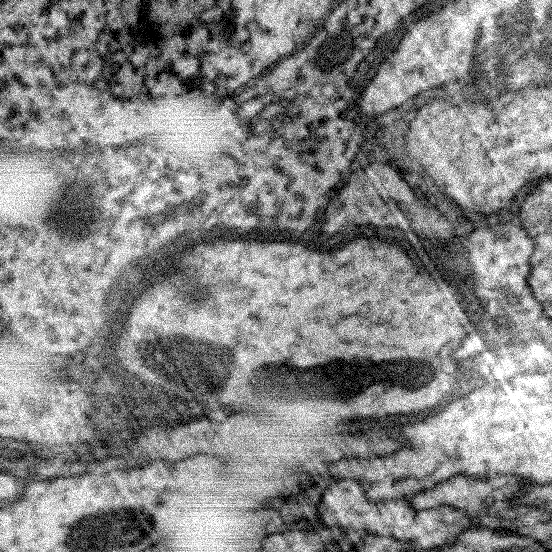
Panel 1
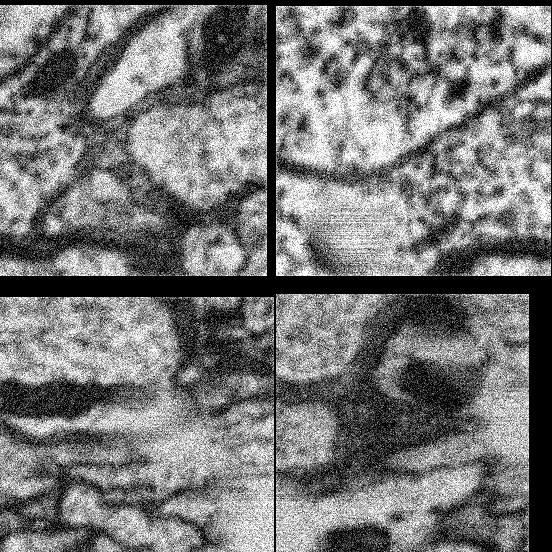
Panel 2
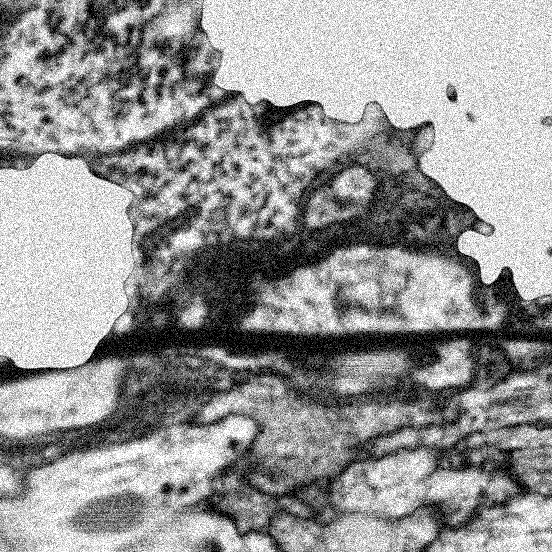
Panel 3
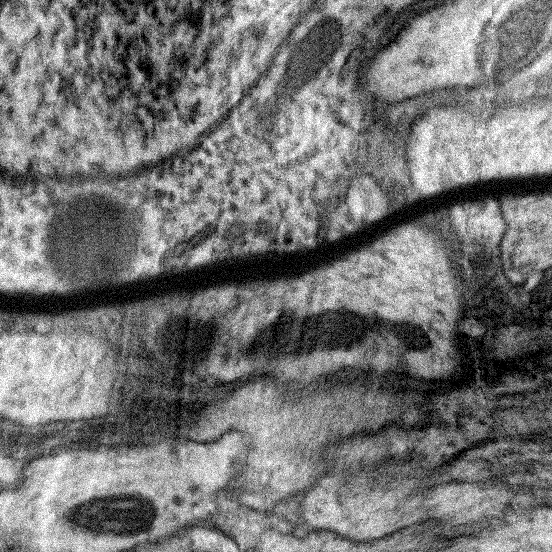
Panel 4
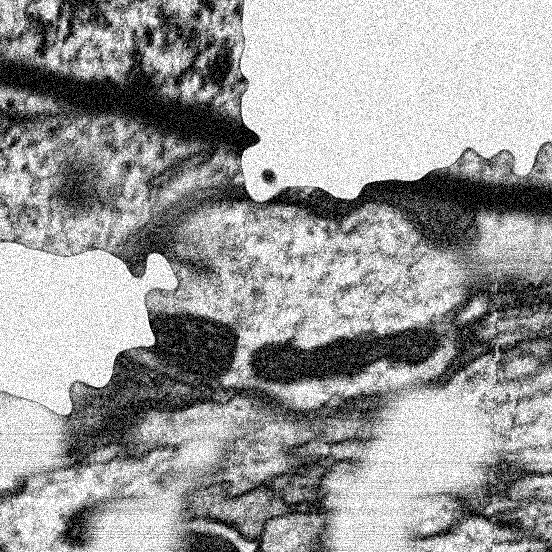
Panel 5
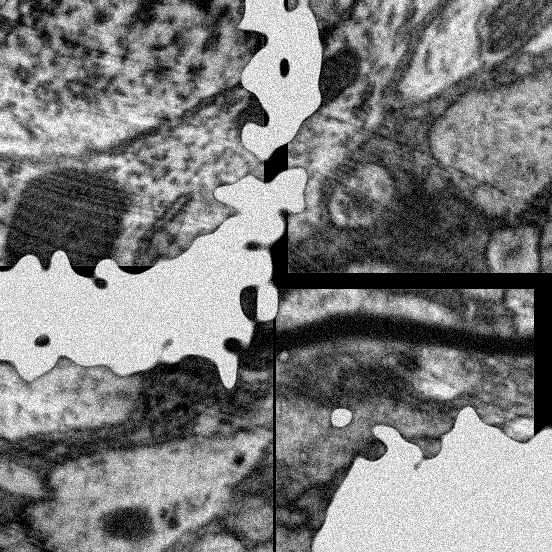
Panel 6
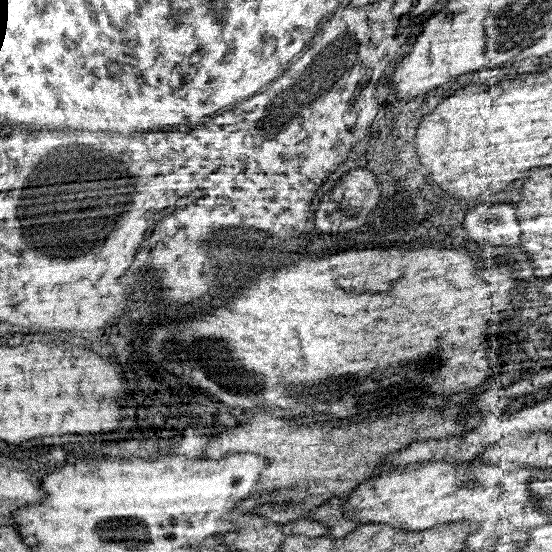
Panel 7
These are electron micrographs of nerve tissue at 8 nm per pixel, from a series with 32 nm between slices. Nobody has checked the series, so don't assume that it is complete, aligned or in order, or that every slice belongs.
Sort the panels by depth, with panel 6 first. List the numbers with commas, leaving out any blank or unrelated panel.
6, 7, 3, 4, 2, 1, 5

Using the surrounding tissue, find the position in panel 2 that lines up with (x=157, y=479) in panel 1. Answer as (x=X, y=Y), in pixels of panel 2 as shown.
(x=394, y=494)

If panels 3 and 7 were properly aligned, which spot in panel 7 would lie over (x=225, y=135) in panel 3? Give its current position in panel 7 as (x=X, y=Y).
(x=230, y=138)

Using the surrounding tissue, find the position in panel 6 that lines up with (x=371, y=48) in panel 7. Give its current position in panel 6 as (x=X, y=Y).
(x=372, y=63)

